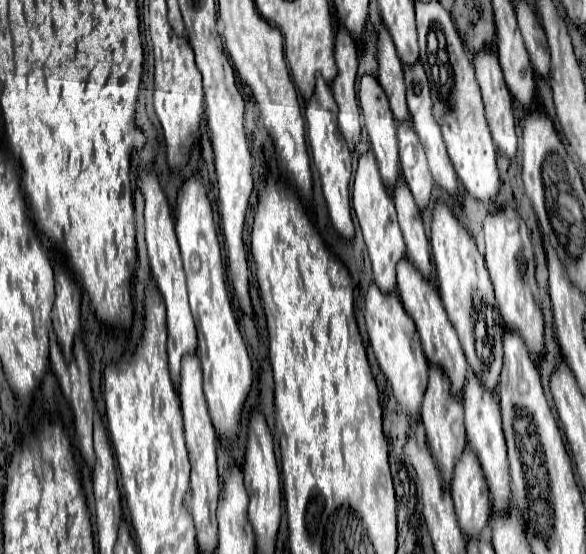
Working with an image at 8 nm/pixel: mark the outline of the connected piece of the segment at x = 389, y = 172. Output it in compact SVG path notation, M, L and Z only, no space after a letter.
M362 76L360 78L360 90L358 90L358 100L360 100L360 108L366 120L366 132L370 136L370 144L372 150L376 154L378 160L378 168L380 168L380 176L384 180L384 184L388 188L394 188L398 176L400 176L400 162L398 162L398 140L396 140L396 124L394 124L394 116L388 104L388 98L382 90L382 86L378 84L378 80L374 76Z

